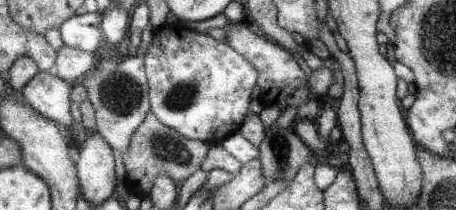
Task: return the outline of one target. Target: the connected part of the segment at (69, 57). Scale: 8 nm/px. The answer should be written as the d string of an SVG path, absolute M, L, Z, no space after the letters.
M66 45L58 52L59 76L73 82L96 69L96 54Z

